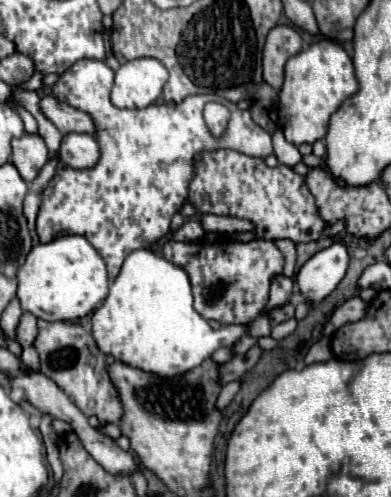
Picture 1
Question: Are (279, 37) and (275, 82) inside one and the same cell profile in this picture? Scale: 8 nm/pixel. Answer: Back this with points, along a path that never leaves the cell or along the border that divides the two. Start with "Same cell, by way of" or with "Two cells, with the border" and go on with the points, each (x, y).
Same cell, by way of (271, 48), (271, 78)

